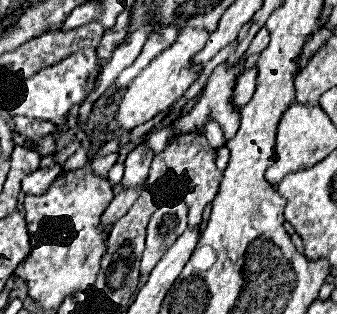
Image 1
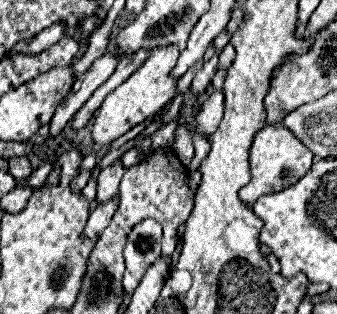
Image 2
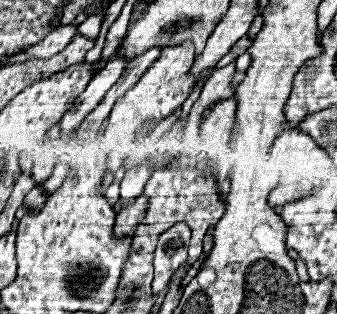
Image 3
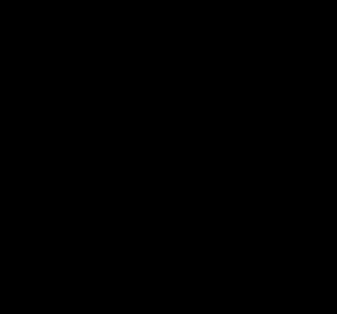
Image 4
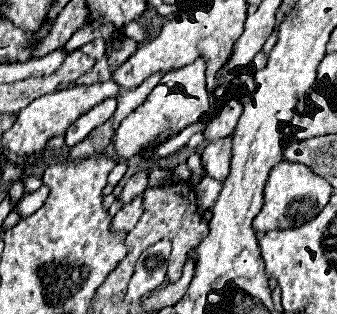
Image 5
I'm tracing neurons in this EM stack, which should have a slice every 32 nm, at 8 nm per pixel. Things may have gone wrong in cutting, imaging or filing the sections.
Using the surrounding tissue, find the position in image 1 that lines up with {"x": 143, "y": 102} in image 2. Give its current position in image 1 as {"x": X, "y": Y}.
{"x": 169, "y": 86}

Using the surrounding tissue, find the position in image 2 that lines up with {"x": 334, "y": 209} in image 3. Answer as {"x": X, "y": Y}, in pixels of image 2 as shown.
{"x": 307, "y": 206}

